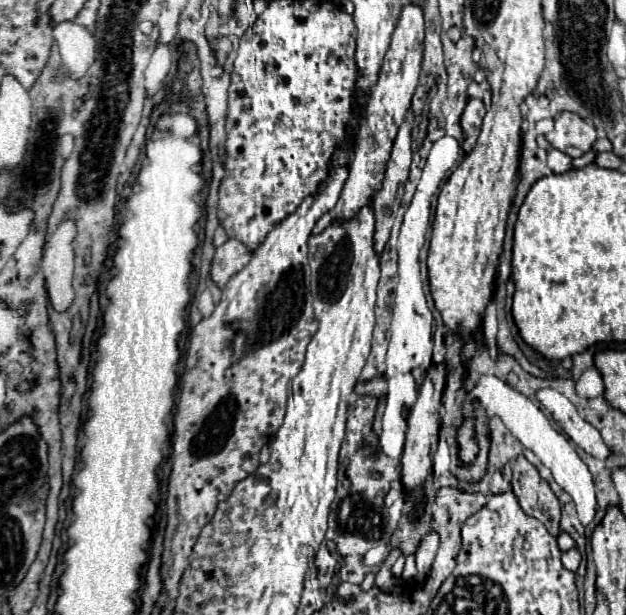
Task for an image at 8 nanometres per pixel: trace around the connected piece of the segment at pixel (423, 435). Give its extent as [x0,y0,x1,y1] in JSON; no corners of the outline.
[401,363,445,491]

